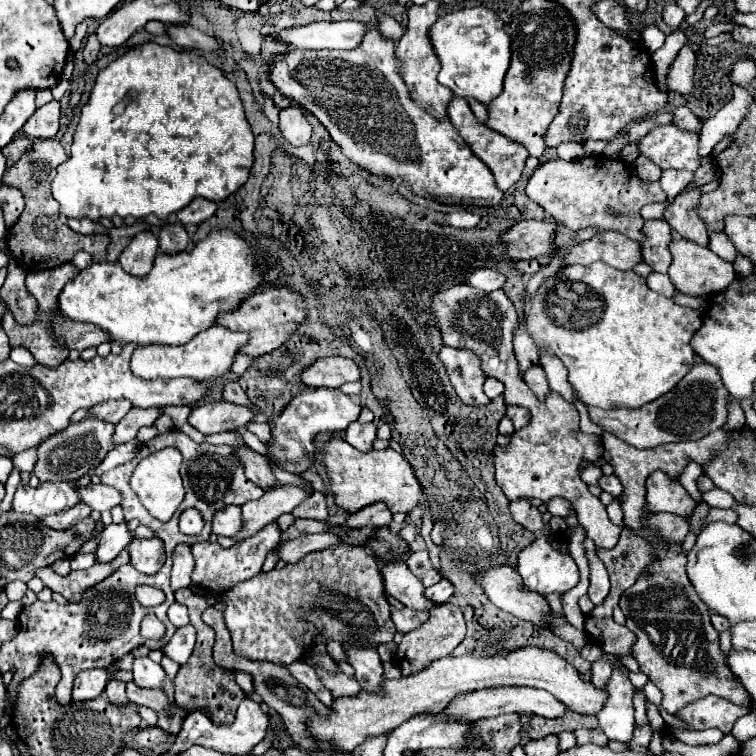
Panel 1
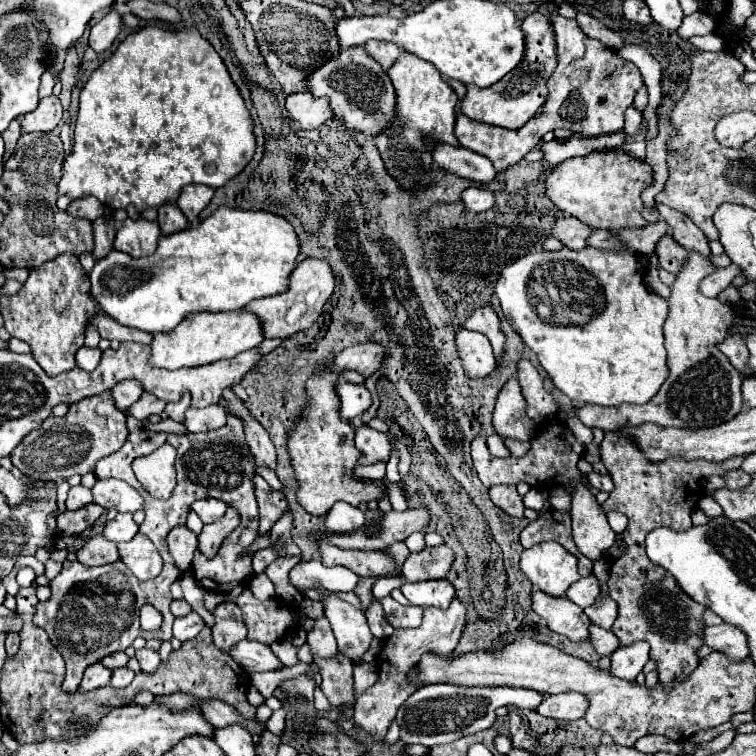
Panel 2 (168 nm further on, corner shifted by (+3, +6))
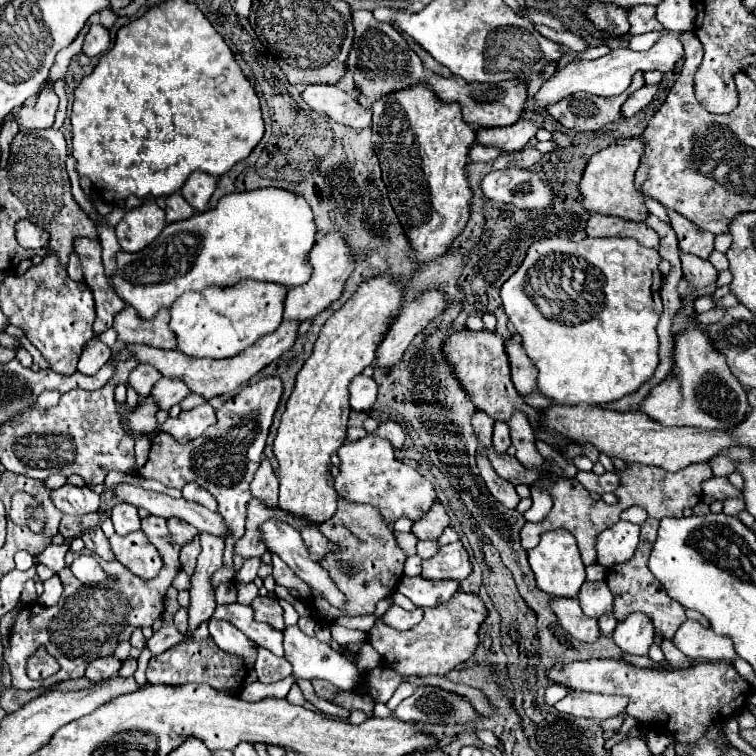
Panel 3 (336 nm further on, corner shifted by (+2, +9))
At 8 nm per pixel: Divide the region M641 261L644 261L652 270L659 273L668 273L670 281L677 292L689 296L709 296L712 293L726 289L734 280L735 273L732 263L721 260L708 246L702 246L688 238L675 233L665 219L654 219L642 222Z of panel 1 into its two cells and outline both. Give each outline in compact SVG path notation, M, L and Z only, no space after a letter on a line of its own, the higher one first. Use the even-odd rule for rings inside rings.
M654 219L642 222L641 261L644 261L652 270L667 273L672 261L669 245L674 233L668 221Z
M673 233L669 245L672 261L668 267L670 281L676 287L677 292L689 296L709 296L712 293L726 289L734 280L735 273L732 263L721 260L720 256L714 254L708 246L702 246L688 238L683 238L678 233Z

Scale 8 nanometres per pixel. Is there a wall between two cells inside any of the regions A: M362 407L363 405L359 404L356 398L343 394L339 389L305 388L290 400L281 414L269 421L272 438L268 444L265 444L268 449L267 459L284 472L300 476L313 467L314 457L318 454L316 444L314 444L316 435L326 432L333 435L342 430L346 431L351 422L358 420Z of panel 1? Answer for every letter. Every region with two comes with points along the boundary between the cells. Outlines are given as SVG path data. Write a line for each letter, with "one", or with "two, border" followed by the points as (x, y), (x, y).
A: one

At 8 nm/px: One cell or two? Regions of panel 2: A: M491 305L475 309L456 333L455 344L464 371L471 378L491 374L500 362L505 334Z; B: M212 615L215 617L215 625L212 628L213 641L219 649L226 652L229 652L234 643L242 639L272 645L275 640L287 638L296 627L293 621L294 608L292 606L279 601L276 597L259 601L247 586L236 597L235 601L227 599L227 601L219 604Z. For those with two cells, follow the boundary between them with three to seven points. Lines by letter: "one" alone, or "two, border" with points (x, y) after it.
A: two, border (463, 327), (482, 333), (490, 343), (494, 358), (497, 361)
B: two, border (233, 601), (242, 613), (247, 630), (246, 638)

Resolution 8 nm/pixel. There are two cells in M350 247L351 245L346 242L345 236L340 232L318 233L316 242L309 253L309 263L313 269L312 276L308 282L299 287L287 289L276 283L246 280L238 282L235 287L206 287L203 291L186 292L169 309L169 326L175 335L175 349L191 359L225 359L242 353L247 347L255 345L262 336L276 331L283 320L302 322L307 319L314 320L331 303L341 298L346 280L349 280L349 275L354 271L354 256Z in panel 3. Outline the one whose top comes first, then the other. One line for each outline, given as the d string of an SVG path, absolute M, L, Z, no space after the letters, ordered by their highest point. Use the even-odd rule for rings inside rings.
M340 232L317 234L316 242L309 253L309 263L312 266L310 280L299 287L289 288L284 298L283 320L306 321L322 313L331 303L341 298L346 280L354 271L354 256L351 245L346 242Z
M246 280L235 287L206 287L203 291L186 292L169 309L175 349L191 359L225 359L242 353L282 324L287 290L276 283Z

